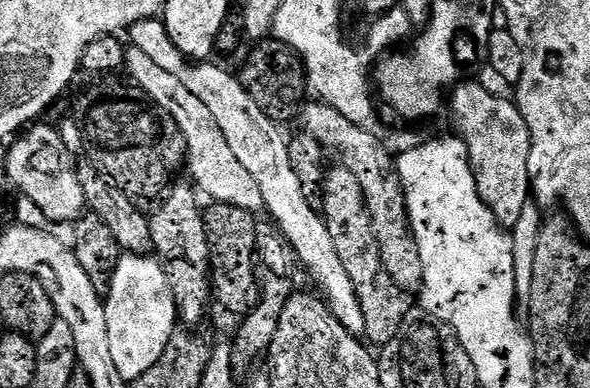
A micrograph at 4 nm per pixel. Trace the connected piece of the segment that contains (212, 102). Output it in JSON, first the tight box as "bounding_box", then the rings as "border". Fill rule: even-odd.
{"bounding_box":[128,18,365,338],"border":[[[160,18],[144,19],[128,28],[128,42],[132,46],[143,49],[155,65],[161,66],[166,73],[179,77],[203,105],[207,105],[211,117],[215,117],[215,125],[223,129],[223,137],[227,137],[227,145],[231,145],[236,159],[243,164],[243,169],[255,177],[255,185],[263,193],[264,210],[269,211],[268,218],[280,228],[292,254],[298,262],[305,265],[314,281],[321,287],[321,292],[329,304],[332,315],[349,333],[362,338],[365,334],[363,309],[359,305],[355,287],[351,277],[344,268],[339,253],[335,253],[335,244],[331,242],[331,233],[327,233],[327,225],[319,214],[318,208],[307,205],[303,197],[303,185],[299,185],[299,177],[295,177],[295,169],[291,169],[291,157],[287,157],[287,135],[282,128],[268,119],[255,105],[240,78],[229,71],[224,71],[214,61],[190,61],[179,49],[175,49],[175,41],[167,33],[164,22]]]}

